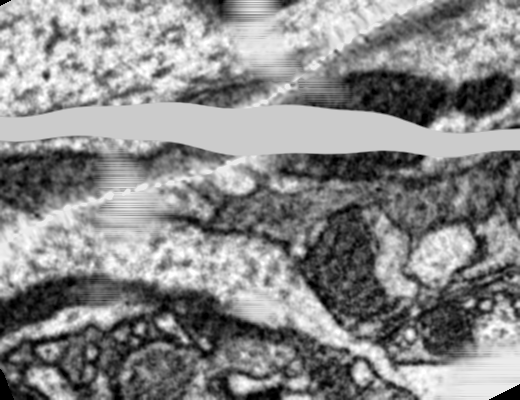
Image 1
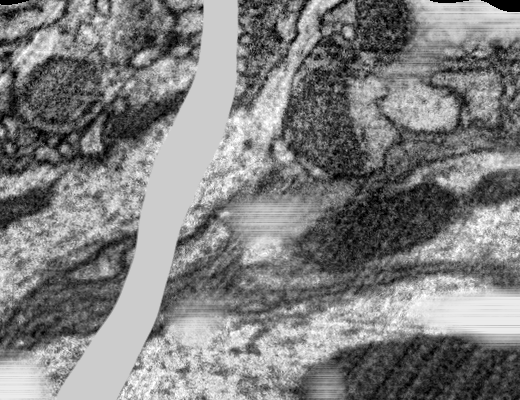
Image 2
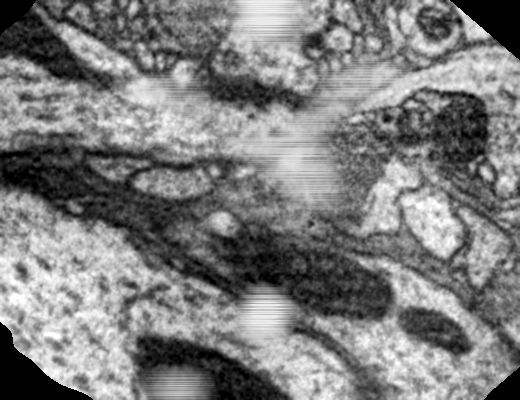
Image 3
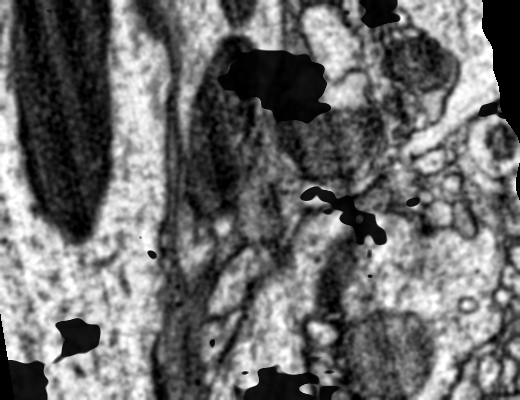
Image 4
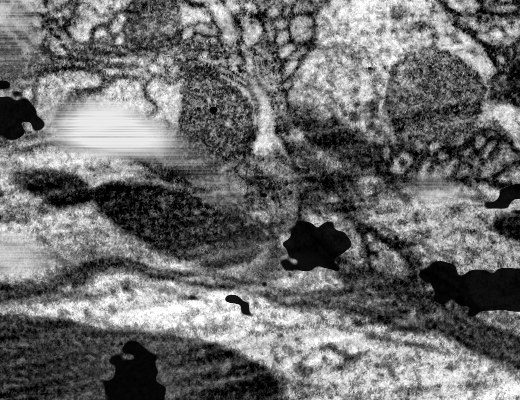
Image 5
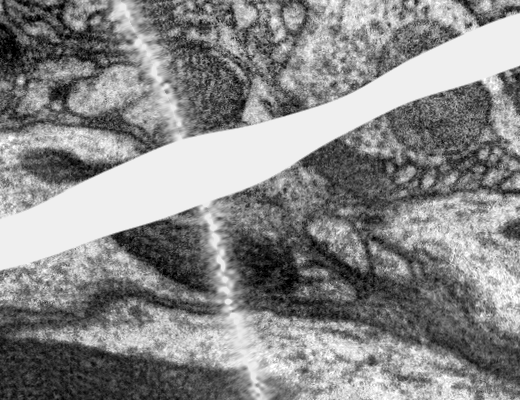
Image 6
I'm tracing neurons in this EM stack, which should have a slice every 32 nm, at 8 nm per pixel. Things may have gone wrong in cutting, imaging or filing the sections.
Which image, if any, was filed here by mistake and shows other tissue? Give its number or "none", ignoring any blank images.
none

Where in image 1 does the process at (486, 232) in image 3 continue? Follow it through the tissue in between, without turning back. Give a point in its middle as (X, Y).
(501, 246)

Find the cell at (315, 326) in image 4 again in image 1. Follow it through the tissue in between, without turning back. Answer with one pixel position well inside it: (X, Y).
(166, 322)

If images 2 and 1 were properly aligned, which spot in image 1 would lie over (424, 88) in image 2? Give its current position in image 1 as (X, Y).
(452, 268)

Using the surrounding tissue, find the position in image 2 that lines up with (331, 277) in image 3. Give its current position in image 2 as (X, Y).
(386, 217)

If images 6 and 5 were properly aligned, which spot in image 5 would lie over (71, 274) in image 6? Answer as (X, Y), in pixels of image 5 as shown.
(61, 247)

